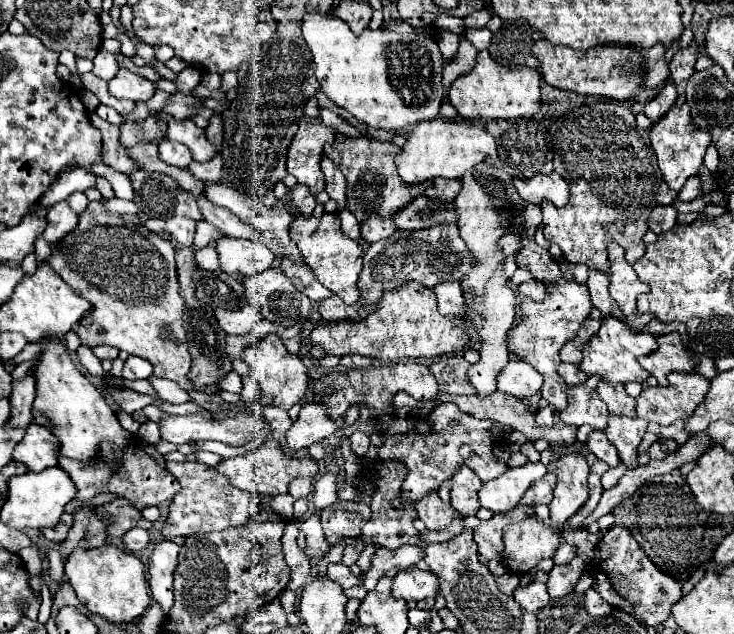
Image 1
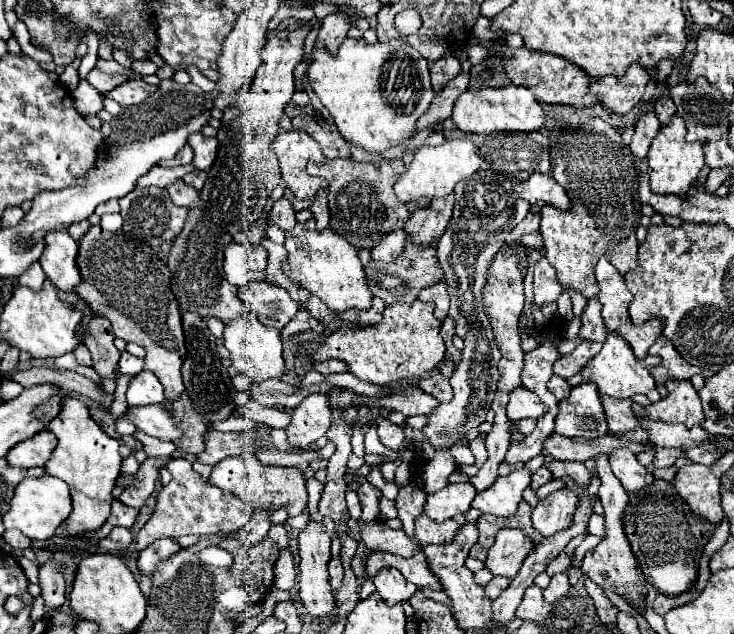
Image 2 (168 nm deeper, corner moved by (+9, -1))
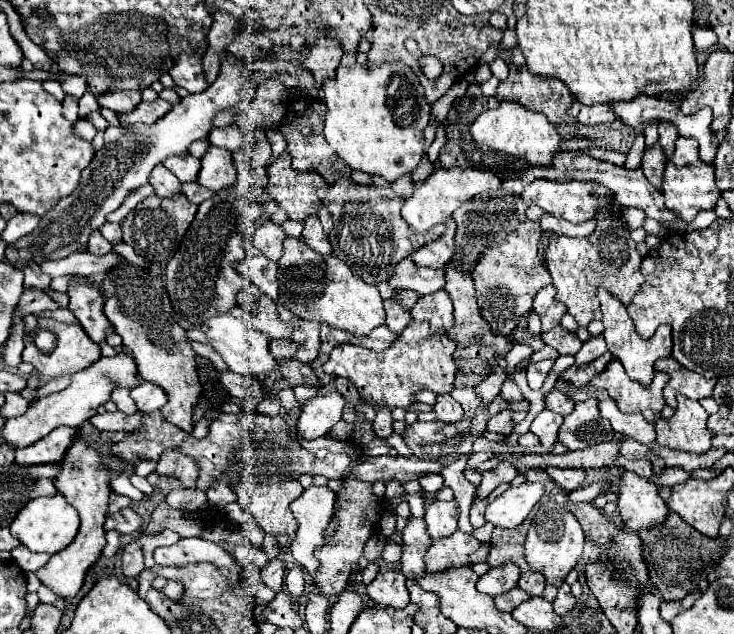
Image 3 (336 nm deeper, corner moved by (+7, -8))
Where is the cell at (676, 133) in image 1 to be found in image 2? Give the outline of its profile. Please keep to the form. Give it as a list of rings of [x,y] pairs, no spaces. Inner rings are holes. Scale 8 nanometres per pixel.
[[[678,114],[672,116],[672,120],[668,124],[664,124],[656,138],[650,144],[648,150],[648,174],[650,174],[650,188],[656,194],[680,194],[684,196],[690,186],[696,182],[700,168],[704,166],[704,154],[702,154],[702,146],[700,142],[686,142],[686,126],[682,122],[682,118]]]

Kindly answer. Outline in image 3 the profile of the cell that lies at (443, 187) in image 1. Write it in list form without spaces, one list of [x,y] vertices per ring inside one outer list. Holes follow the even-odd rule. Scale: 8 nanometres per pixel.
[[[450,219],[446,221],[446,233],[438,239],[426,245],[426,249],[418,249],[418,253],[412,253],[412,261],[416,267],[430,267],[430,269],[444,269],[450,265],[454,255],[454,233],[456,223]]]

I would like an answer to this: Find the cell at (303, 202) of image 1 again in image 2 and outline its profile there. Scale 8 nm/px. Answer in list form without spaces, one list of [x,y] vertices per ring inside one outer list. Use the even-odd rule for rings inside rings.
[[[280,198],[274,202],[274,206],[270,210],[270,224],[276,224],[286,232],[296,226],[296,210],[290,204],[290,200]]]

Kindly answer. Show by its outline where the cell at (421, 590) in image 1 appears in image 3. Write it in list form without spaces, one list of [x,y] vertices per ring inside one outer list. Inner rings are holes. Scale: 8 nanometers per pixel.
[[[398,571],[380,573],[370,585],[366,585],[366,593],[380,607],[404,609],[410,603],[410,595],[406,589],[406,577]]]

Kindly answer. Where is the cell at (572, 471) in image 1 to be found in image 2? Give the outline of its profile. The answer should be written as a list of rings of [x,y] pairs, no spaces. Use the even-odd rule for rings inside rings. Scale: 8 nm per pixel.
[[[570,486],[554,490],[552,494],[540,500],[532,510],[534,528],[540,530],[542,536],[552,536],[558,530],[568,528],[572,524],[576,504],[578,504],[578,494],[570,490]]]

